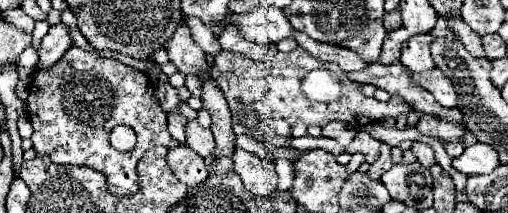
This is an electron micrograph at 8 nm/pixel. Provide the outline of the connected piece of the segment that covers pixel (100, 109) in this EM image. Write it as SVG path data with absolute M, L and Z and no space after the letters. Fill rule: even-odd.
M72 45L54 67L36 71L36 79L28 91L26 109L34 127L32 143L36 153L50 155L54 163L88 165L102 171L114 195L132 195L138 191L136 163L144 151L154 145L180 145L168 135L168 119L152 93L150 79L116 59L106 59ZM116 125L132 127L138 135L132 151L120 153L112 149L108 137Z

